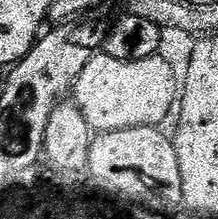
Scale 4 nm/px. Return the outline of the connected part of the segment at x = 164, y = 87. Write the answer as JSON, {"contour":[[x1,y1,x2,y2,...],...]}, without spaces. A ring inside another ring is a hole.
{"contour":[[97,52,78,76,74,87,74,101,96,132,160,126,177,105,178,74,176,78,171,64,164,56,127,62,114,60,114,56]]}

